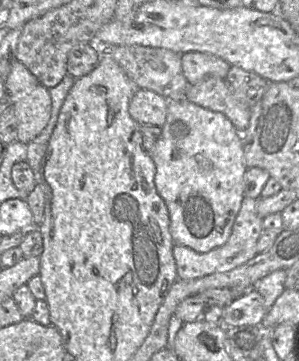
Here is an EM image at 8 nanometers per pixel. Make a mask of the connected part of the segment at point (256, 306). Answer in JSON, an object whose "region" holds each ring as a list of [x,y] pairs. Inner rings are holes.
{"region":[[[250,288],[224,307],[223,321],[225,326],[259,325],[265,314],[262,295]]]}

